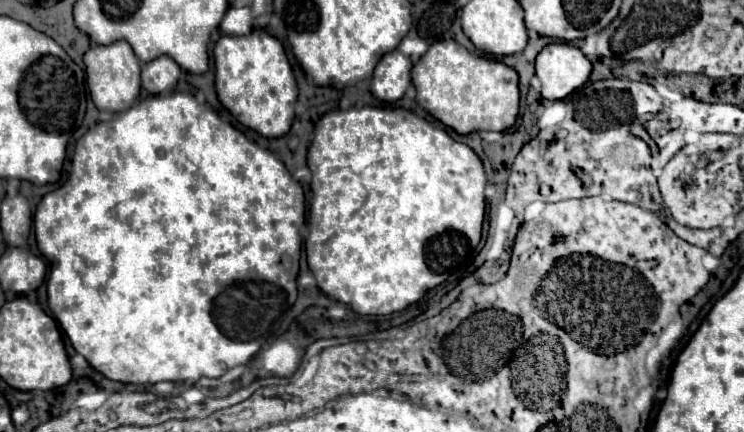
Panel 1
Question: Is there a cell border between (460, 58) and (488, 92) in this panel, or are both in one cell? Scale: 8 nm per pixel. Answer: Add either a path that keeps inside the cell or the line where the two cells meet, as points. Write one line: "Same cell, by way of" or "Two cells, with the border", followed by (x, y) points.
Same cell, by way of (476, 74), (486, 94)

